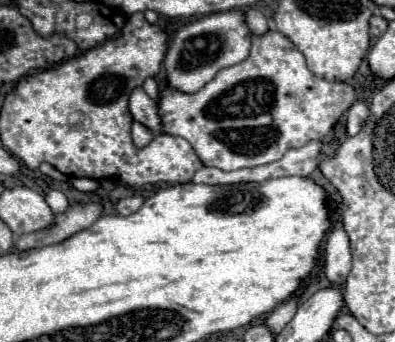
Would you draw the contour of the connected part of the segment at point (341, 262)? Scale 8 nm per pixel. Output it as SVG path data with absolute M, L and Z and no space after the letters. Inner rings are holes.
M334 228L324 246L324 274L332 284L344 284L352 266L348 236L342 228Z

